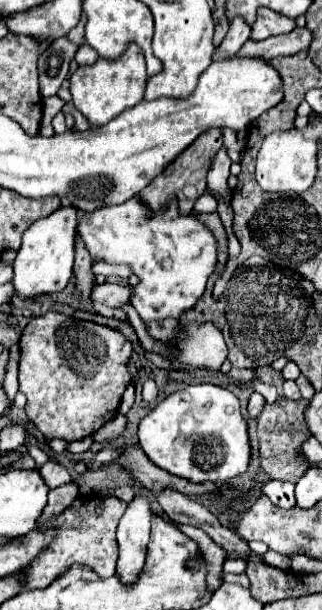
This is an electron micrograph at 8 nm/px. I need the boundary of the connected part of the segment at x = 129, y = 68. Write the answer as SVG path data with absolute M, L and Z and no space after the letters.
M129 45L125 55L117 61L99 59L93 65L79 67L71 75L69 91L73 95L73 107L83 113L83 117L89 121L91 129L97 129L97 127L109 123L113 117L121 115L125 109L141 103L145 83L147 83L147 73L145 73L145 59L141 55L141 49L137 45Z

